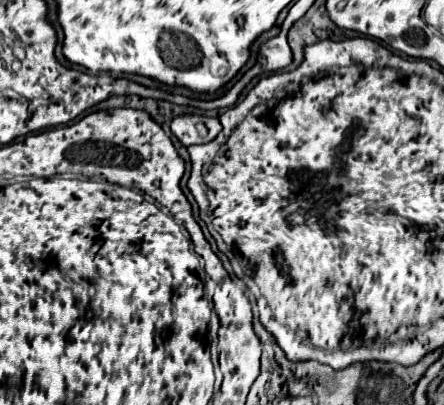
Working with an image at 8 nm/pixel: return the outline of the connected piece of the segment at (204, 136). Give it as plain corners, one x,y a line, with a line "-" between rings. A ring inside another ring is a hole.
182,114
172,118
170,130
184,146
192,146
192,144
206,144
214,140
222,130
222,126
218,118
200,116
200,114

